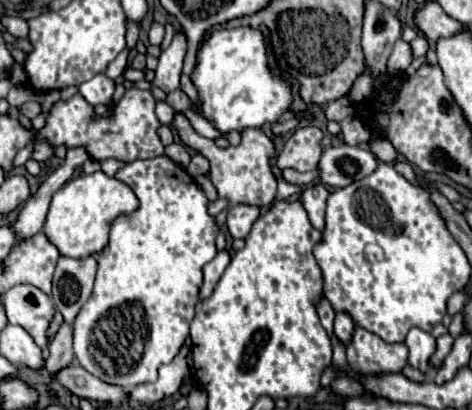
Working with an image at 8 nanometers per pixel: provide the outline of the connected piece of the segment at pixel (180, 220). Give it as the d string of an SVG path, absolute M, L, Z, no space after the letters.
M160 155L146 161L132 161L116 173L140 199L140 207L112 223L110 241L98 255L98 273L90 299L82 305L74 321L74 355L78 363L104 383L132 389L140 383L156 381L158 367L170 363L188 337L202 267L216 255L218 227L208 217L208 199L192 177L178 163Z

